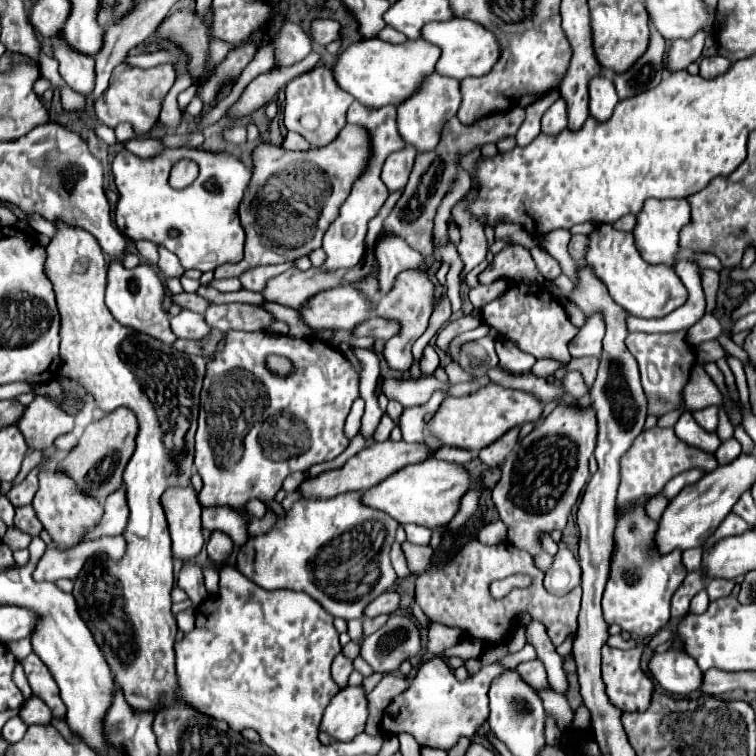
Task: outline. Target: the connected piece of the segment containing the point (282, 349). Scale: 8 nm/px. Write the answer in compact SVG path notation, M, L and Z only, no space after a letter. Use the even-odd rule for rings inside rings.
M229 331L225 349L207 363L201 391L195 467L203 481L198 495L202 507L225 505L247 517L247 537L271 531L273 523L277 523L275 511L269 509L263 519L255 519L245 513L245 505L251 499L273 503L289 473L341 455L349 445L343 435L343 425L355 399L359 399L355 367L339 349L333 349L321 339L297 339L269 331ZM271 353L289 357L295 373L289 377L269 375L265 357ZM269 421L273 421L273 431L271 425L267 425ZM271 433L271 445L275 447L269 447L273 451L267 453L261 439L271 437Z

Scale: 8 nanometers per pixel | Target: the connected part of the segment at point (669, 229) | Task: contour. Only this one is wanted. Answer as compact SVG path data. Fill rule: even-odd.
M647 199L645 207L637 213L637 225L633 229L633 237L637 243L637 251L647 263L665 263L673 265L679 251L679 231L689 223L691 211L687 199Z

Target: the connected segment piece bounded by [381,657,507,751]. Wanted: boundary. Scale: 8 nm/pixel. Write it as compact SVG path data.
M433 657L425 661L413 681L411 687L397 695L383 711L381 717L381 731L385 731L389 737L397 737L401 733L413 735L417 745L431 747L431 749L443 749L449 751L457 745L461 737L473 739L473 735L487 723L489 719L489 683L497 679L497 675L503 675L507 669L501 663L485 665L477 675L473 675L467 681L457 681L451 673L449 665L441 657Z

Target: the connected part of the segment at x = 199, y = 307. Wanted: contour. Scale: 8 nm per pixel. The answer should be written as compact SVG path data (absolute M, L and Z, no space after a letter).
M181 293L181 295L173 295L173 301L175 301L177 305L181 305L183 309L191 309L191 311L201 313L201 315L203 315L203 313L207 311L207 307L211 305L211 301L199 297L197 293Z

